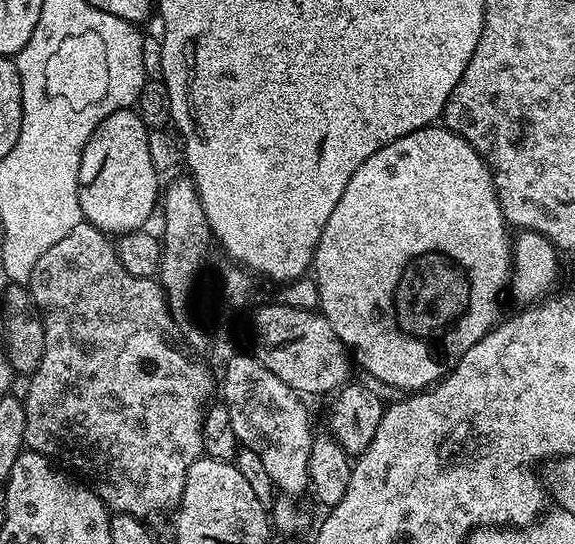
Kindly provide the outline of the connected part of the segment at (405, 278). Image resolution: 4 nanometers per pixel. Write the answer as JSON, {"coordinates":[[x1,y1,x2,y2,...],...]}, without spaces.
{"coordinates":[[444,125,425,126,422,130,411,132,399,140,381,146,347,180,347,188,343,188,343,196,339,196,339,204,335,204,335,212,327,220,323,228,323,236,319,236,319,244,313,252,311,274,317,277,317,298,321,301,320,313,335,328,339,340,354,355,361,357,361,366,369,370,373,378,378,378,385,386,394,386,401,392,421,392,441,381,450,370,457,367,457,361,477,341,498,325,497,313,501,310,501,293,506,293,511,282,513,268,513,248,511,230,501,215,501,205,497,199,497,188,493,185,493,176,483,159,455,132,445,129]]}

